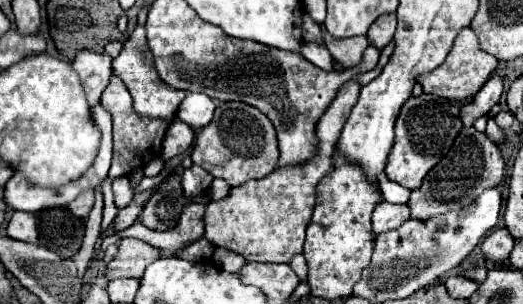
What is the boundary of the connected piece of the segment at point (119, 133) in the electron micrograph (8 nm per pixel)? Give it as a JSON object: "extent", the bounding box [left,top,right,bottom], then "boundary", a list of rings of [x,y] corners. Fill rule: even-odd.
{"extent":[101,77,171,233],"boundary":[[[111,77],[111,83],[107,85],[107,89],[103,91],[101,95],[101,103],[103,107],[111,113],[113,117],[113,163],[111,163],[111,169],[109,169],[109,177],[107,177],[107,183],[101,185],[101,191],[103,191],[103,197],[105,197],[105,209],[103,209],[103,223],[101,223],[101,233],[105,233],[111,225],[113,225],[113,219],[117,215],[117,207],[113,203],[113,191],[111,191],[111,181],[115,177],[121,177],[121,175],[129,175],[133,169],[143,169],[151,159],[159,157],[161,155],[161,141],[163,141],[163,135],[169,127],[171,121],[161,121],[161,119],[143,119],[139,117],[135,111],[133,111],[133,99],[125,87],[125,83],[121,83],[119,77]]]}

